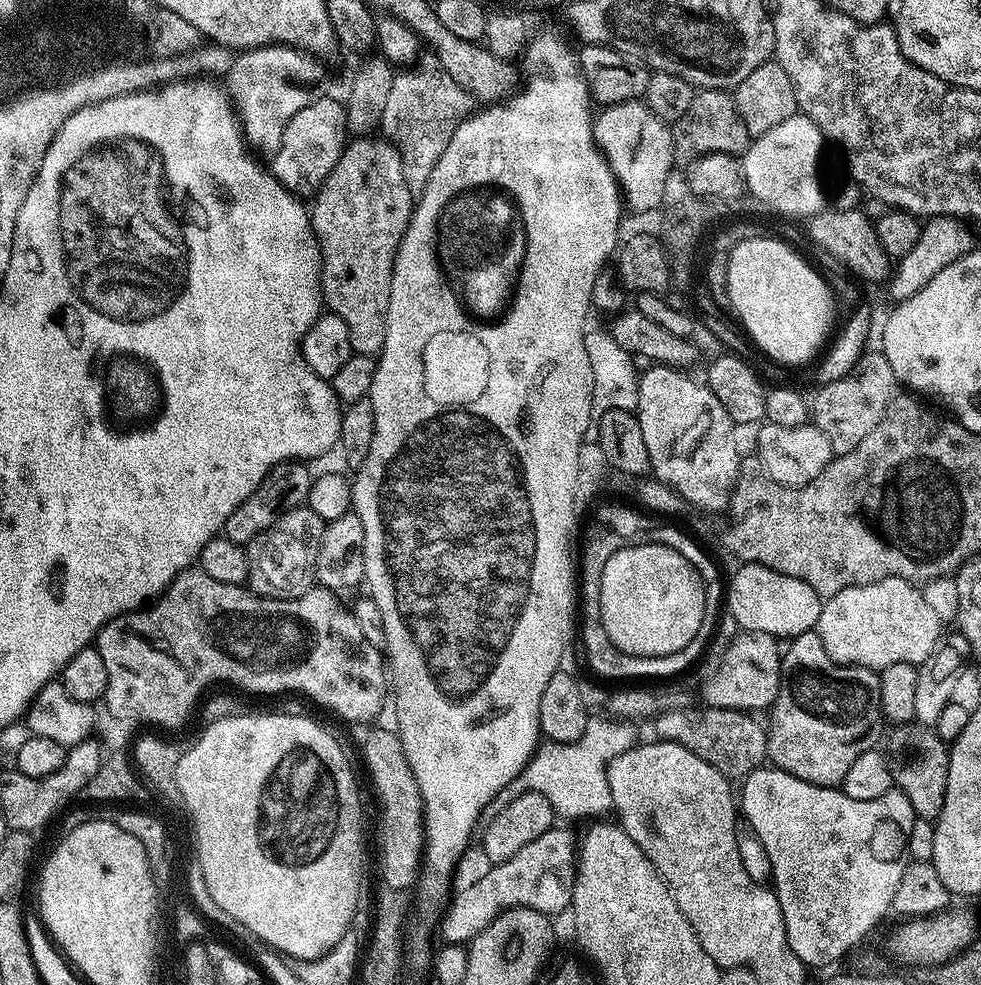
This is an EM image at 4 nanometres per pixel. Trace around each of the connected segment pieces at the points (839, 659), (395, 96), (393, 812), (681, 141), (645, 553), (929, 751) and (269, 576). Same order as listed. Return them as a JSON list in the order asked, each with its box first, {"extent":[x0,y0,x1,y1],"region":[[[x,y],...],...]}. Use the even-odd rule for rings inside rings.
[{"extent":[814,576,942,670],"region":[[[901,576],[882,578],[873,584],[843,588],[838,594],[827,597],[823,601],[814,631],[822,638],[822,646],[834,663],[873,670],[894,666],[894,662],[919,666],[923,660],[930,658],[930,654],[942,640],[942,625],[938,614],[930,610],[923,591],[913,581],[903,580]]]},{"extent":[380,70,474,194],"region":[[[400,70],[393,75],[390,94],[386,94],[386,110],[382,110],[380,128],[388,143],[400,151],[406,186],[413,194],[419,194],[423,192],[456,128],[473,115],[474,97],[461,84],[454,82],[454,78],[450,78],[446,71],[412,71],[416,70]]]},{"extent":[364,728,424,889],"region":[[[372,728],[365,734],[364,764],[368,767],[368,776],[380,799],[380,832],[384,835],[384,845],[380,848],[383,883],[411,889],[422,872],[424,799],[414,778],[414,770],[410,770],[400,737],[389,728]]]},{"extent":[672,88,749,160],"region":[[[722,88],[697,91],[686,114],[682,114],[672,128],[672,147],[678,160],[706,154],[743,154],[747,152],[749,143],[746,122],[742,122],[742,114],[738,114],[736,109],[736,97],[731,91]]]},{"extent":[599,544,706,656],"region":[[[637,544],[621,546],[611,553],[599,569],[600,573],[600,621],[610,636],[610,642],[628,655],[656,656],[672,654],[686,646],[703,624],[706,607],[705,580],[698,570],[670,546],[661,544]]]},{"extent":[886,722,949,822],"region":[[[909,722],[907,724],[898,724],[887,729],[886,740],[888,736],[888,748],[886,755],[890,774],[892,775],[893,785],[910,802],[910,806],[916,811],[917,817],[921,820],[931,820],[935,822],[940,816],[942,802],[944,801],[944,787],[948,781],[948,753],[949,745],[941,740],[940,736],[931,727],[925,726],[919,722]]]},{"extent":[246,506,326,598],"region":[[[301,506],[282,514],[274,526],[262,530],[246,545],[248,553],[248,579],[251,591],[257,596],[298,598],[309,592],[316,578],[318,546],[322,542],[326,521],[318,518],[314,510]]]}]

